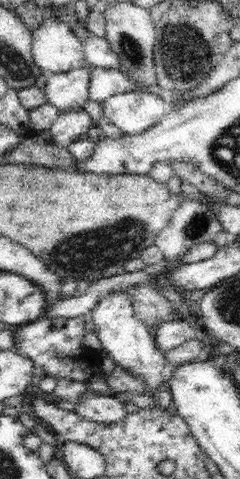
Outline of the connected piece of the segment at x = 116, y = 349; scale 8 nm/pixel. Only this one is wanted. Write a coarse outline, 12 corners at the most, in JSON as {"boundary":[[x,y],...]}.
{"boundary":[[124,291],[102,299],[93,332],[115,367],[158,401],[165,353]]}

